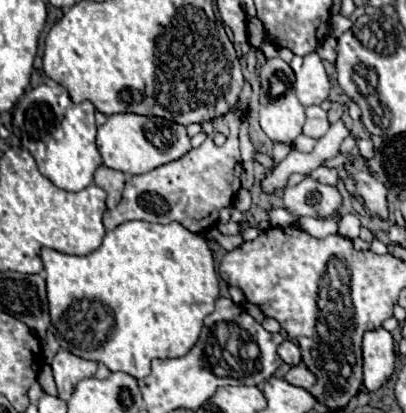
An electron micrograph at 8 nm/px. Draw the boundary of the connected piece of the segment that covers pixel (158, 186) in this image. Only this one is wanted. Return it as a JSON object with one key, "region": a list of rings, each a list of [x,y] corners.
{"region":[[[245,84],[239,108],[231,110],[225,116],[225,120],[229,122],[231,134],[221,148],[213,144],[213,136],[207,136],[207,140],[197,150],[189,150],[179,160],[163,164],[141,176],[129,176],[125,182],[123,198],[117,204],[117,208],[107,210],[103,214],[105,228],[113,230],[115,226],[129,220],[145,220],[145,222],[157,222],[157,224],[169,224],[177,220],[187,230],[197,232],[197,234],[211,230],[219,220],[219,210],[231,204],[241,188],[239,184],[241,158],[239,158],[237,128],[241,126],[241,116],[245,114],[249,98],[251,98],[251,86]]]}

